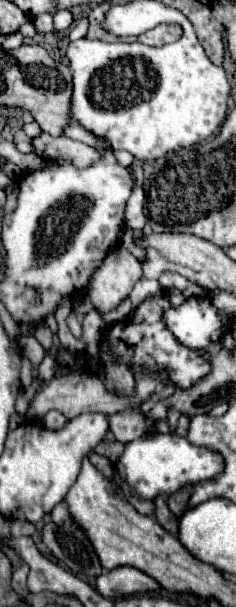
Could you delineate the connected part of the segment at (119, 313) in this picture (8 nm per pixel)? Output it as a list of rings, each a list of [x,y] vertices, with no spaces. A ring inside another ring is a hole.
[[[126,298],[121,304],[111,312],[103,312],[101,314],[101,318],[105,320],[105,323],[115,323],[114,321],[122,321],[129,317],[133,310],[133,305],[131,303],[130,298]]]

